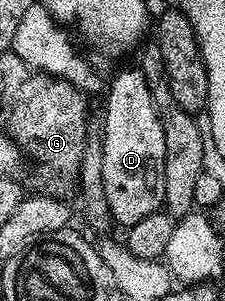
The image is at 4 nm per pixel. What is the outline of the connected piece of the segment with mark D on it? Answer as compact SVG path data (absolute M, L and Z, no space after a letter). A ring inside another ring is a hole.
M142 67L123 68L111 80L111 89L107 92L107 109L101 115L103 137L103 161L101 178L104 179L105 196L111 219L116 225L130 226L149 218L149 214L160 211L163 203L163 167L165 158L165 138L159 121L159 111L155 108L149 94L147 79L143 76Z

